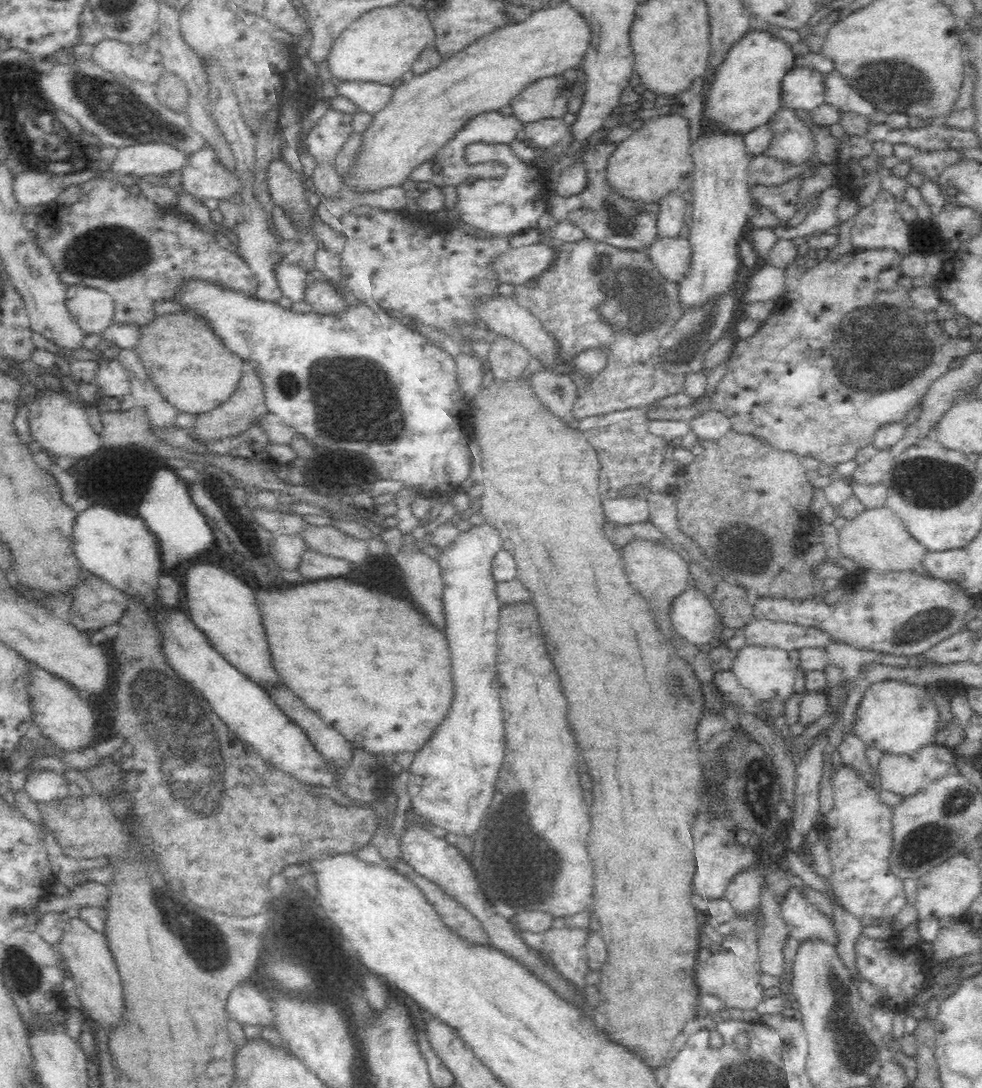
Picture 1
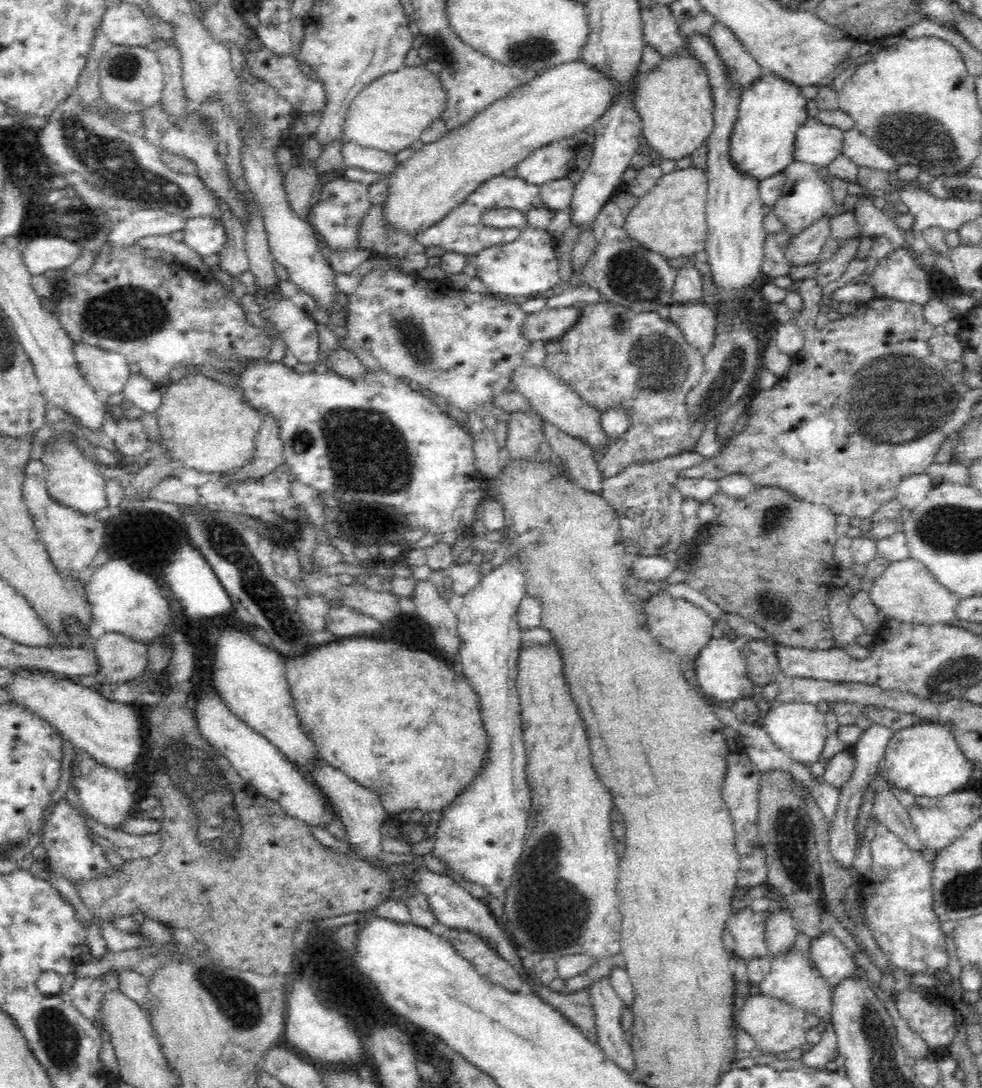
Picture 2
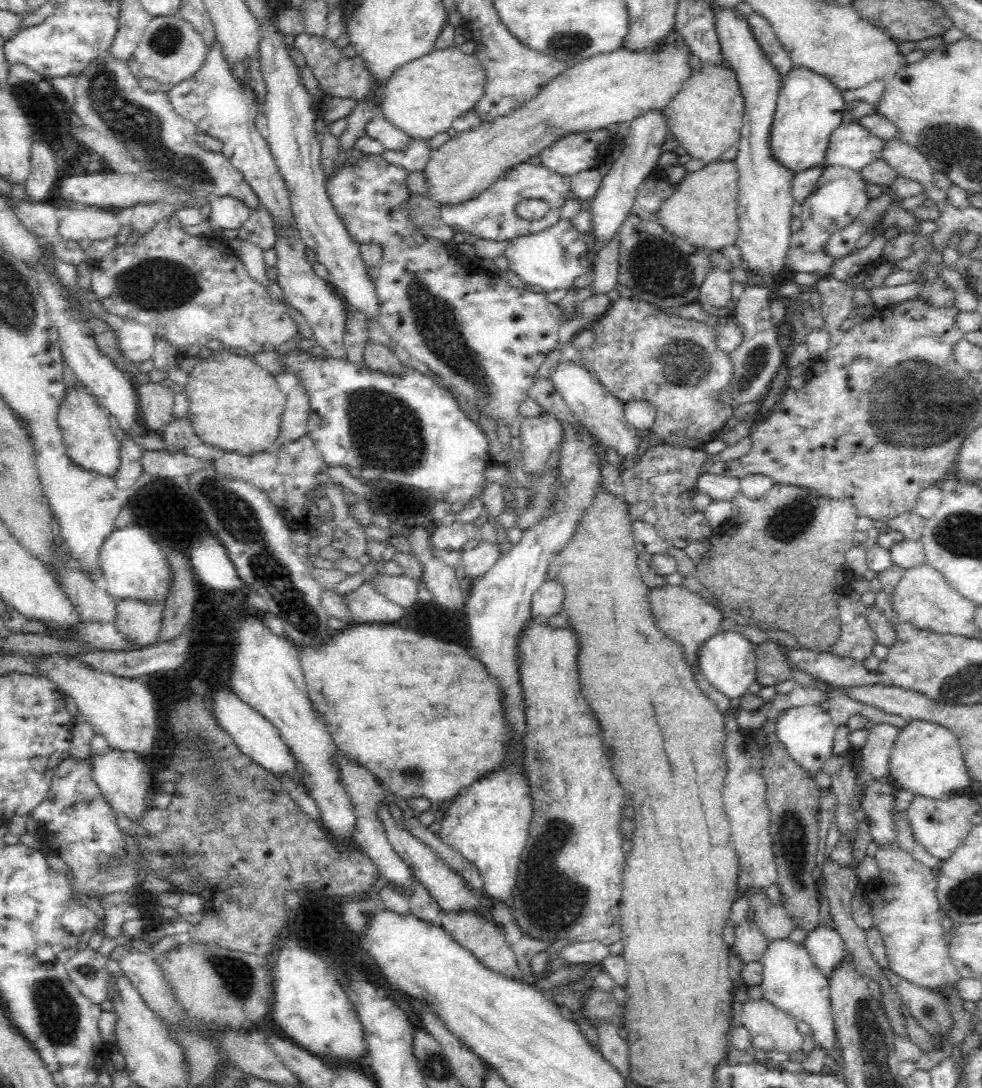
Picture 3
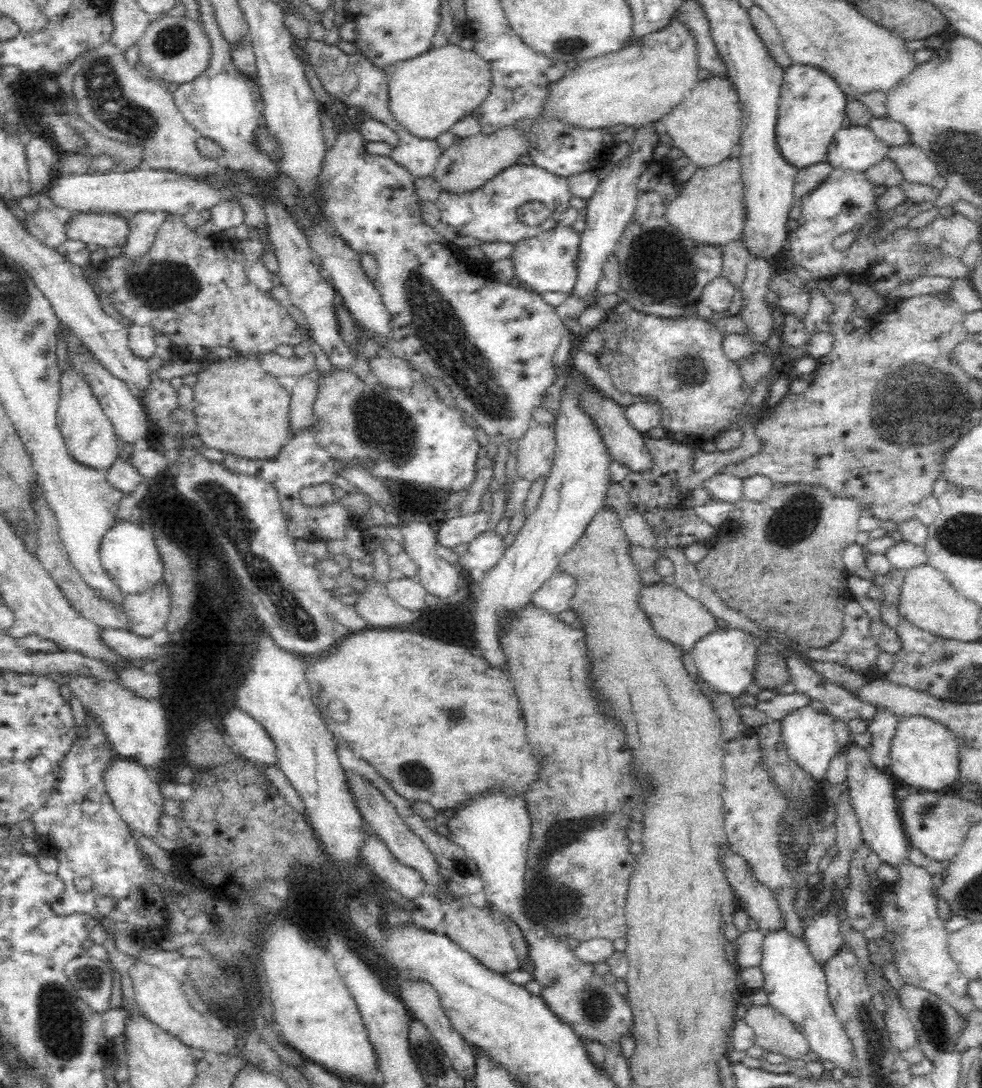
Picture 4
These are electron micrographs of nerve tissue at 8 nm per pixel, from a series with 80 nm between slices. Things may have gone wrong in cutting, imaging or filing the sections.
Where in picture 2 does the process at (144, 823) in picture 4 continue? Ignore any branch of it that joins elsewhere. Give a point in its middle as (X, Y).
(104, 793)

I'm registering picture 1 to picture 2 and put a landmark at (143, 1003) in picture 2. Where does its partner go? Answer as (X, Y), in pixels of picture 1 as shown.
(111, 943)

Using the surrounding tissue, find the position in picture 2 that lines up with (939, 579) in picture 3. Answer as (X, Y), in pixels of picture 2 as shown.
(925, 574)

